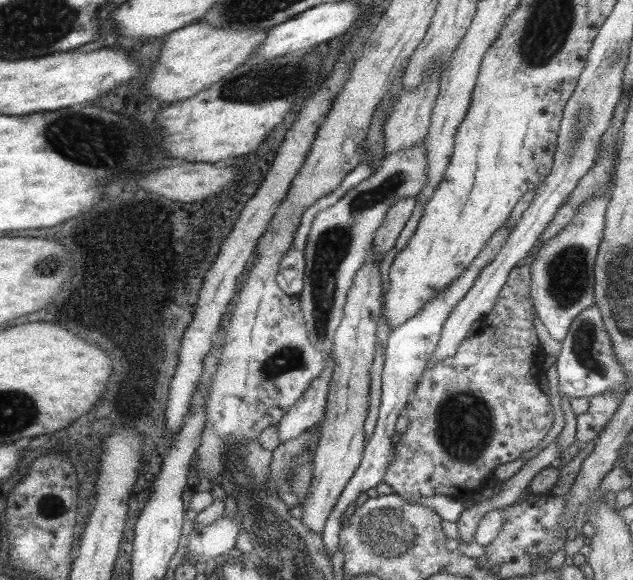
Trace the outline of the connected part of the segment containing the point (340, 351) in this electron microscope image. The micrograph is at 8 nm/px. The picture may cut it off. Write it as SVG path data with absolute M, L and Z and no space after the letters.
M374 244L369 247L363 266L359 267L353 275L353 283L349 287L346 296L346 305L343 307L343 318L334 333L334 345L330 348L331 356L333 356L333 369L329 375L329 383L327 383L328 395L326 397L326 407L322 425L320 426L317 445L312 452L312 471L311 471L311 486L307 490L305 500L300 502L301 506L301 521L306 529L313 534L321 535L323 525L326 523L330 511L337 502L338 497L346 487L346 483L350 481L354 472L359 467L361 453L363 449L363 421L367 412L367 391L369 391L369 367L371 367L371 359L373 359L373 351L375 351L375 323L379 317L379 297L381 297L381 281L379 281L379 257L373 251Z

